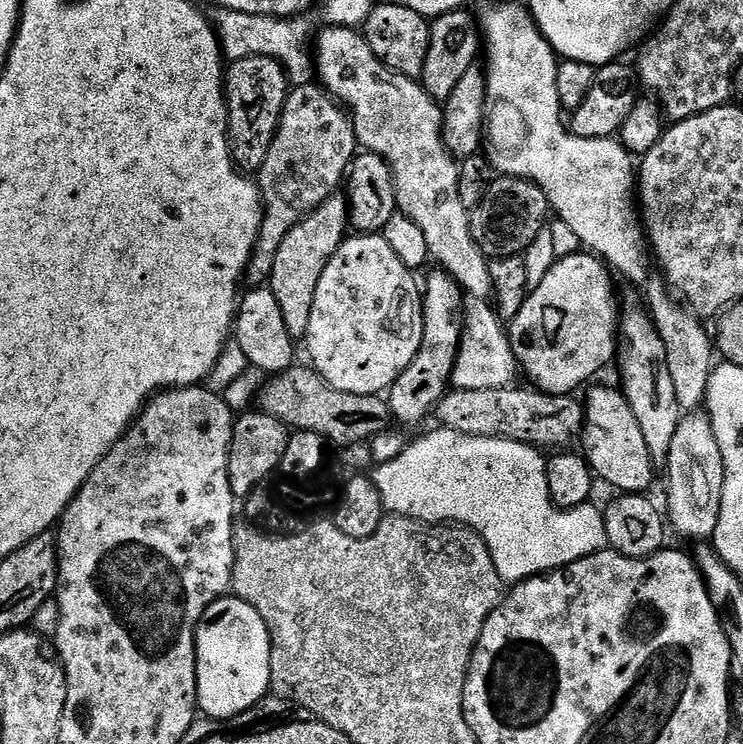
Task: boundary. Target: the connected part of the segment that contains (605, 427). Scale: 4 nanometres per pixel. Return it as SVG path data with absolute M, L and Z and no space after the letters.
M596 388L589 394L584 404L584 426L582 455L589 468L597 477L600 476L620 494L644 494L652 484L652 459L642 438L642 430L634 419L634 410L630 410L623 391L612 388Z

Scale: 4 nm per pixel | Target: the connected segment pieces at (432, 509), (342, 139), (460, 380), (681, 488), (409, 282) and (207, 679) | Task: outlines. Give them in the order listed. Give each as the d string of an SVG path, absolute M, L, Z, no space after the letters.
M440 426L437 432L428 432L421 440L409 443L394 458L385 464L375 465L370 479L375 484L378 494L381 496L383 511L393 516L405 516L411 520L421 520L423 524L451 524L453 526L463 526L472 529L479 534L486 542L490 554L494 558L494 566L498 570L501 580L505 582L519 582L528 579L529 576L539 576L552 571L553 568L565 568L568 564L573 564L575 560L581 560L583 556L593 556L601 551L608 544L606 526L604 525L604 512L596 509L592 502L582 504L579 508L558 508L553 504L548 489L548 460L545 453L539 447L523 444L517 440L503 440L502 438L486 438L485 436L467 436L458 434L454 430Z
M313 82L289 91L280 125L270 142L266 162L262 162L258 173L262 215L256 246L246 269L249 285L263 285L271 277L274 254L278 254L282 238L294 230L299 220L322 206L322 202L339 189L336 188L339 184L341 187L345 183L348 167L357 152L351 115L319 83Z
M488 300L467 301L464 310L464 336L456 355L456 365L450 381L452 388L462 390L494 390L517 383L518 365L512 349L509 333L502 325L501 317Z
M697 410L680 417L680 425L674 434L674 442L670 442L670 454L666 465L668 472L668 510L666 516L684 536L704 536L711 538L716 533L720 507L722 506L722 482L724 481L724 459L718 450L718 440L714 438L712 420L703 411Z
M352 234L349 235L338 246L338 250L326 262L326 270L322 270L322 278L318 278L318 290L314 290L314 304L310 310L310 324L308 326L308 335L306 345L308 344L308 356L311 367L316 369L323 380L330 386L338 390L346 390L350 394L384 394L391 389L393 382L414 362L418 350L422 346L422 334L424 333L424 302L422 299L422 288L414 277L413 269L408 268L394 250L390 250L390 242L386 242L383 234Z
M225 594L215 600L202 614L196 627L196 702L201 713L212 720L232 720L248 712L264 695L269 695L272 686L270 674L270 634L262 614L234 594Z

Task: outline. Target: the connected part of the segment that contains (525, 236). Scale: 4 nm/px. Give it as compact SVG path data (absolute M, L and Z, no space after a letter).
M500 176L493 179L483 202L470 212L470 234L484 256L501 260L525 253L549 220L548 199L534 181Z

